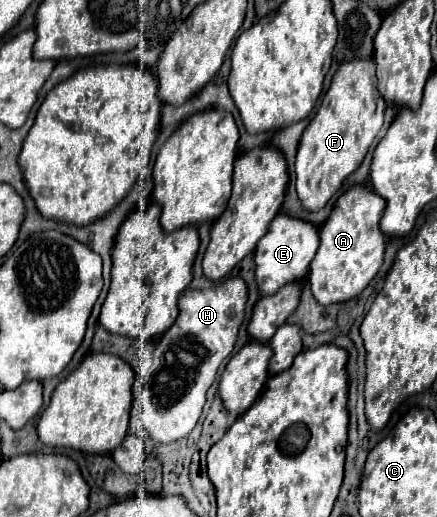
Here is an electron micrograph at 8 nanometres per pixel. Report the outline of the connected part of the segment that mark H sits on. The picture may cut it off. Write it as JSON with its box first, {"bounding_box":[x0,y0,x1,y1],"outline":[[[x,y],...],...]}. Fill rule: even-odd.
{"bounding_box":[136,276,248,442],"outline":[[[240,276],[228,278],[220,286],[186,290],[180,296],[180,314],[162,334],[154,350],[154,370],[144,380],[144,388],[136,398],[142,426],[154,442],[176,442],[186,438],[196,426],[216,372],[234,350],[238,328],[244,322],[246,300],[248,288]]]}

